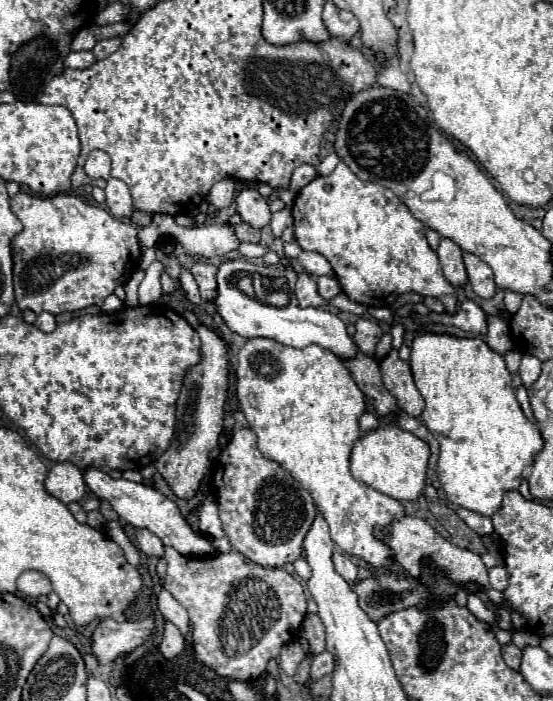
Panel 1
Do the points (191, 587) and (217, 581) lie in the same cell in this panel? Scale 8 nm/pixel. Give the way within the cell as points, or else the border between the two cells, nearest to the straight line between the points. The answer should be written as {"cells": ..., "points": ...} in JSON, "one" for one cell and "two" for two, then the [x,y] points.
{"cells":"one","points":[[192,584]]}

